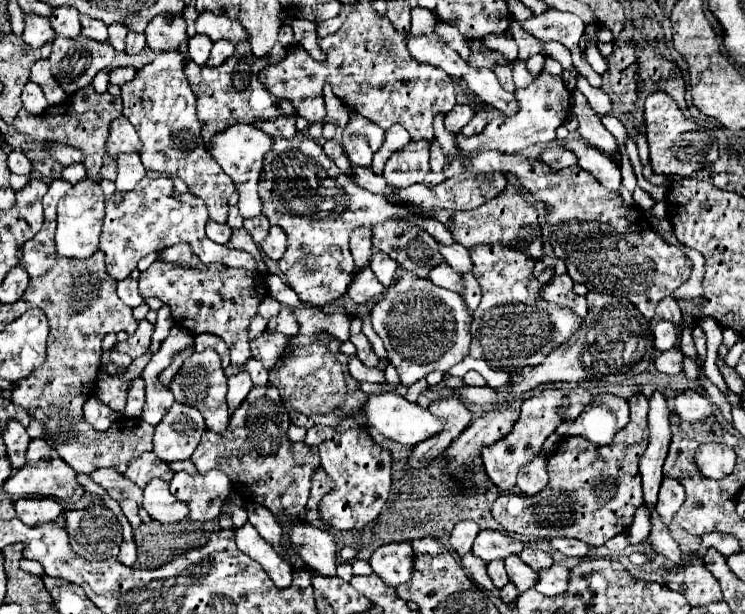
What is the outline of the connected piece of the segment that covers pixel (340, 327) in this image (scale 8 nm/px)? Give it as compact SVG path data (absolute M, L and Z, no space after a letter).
M347 293L325 303L325 305L311 305L301 303L301 307L293 309L295 319L299 323L299 335L333 335L339 341L349 339L349 317L345 309Z

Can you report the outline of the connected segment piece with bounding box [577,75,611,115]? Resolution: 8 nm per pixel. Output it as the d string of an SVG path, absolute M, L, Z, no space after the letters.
M579 75L579 79L577 79L577 89L587 97L589 105L593 107L593 111L595 111L597 115L611 113L611 99L609 99L609 95L607 95L603 89L591 87L589 81L587 81L583 75Z

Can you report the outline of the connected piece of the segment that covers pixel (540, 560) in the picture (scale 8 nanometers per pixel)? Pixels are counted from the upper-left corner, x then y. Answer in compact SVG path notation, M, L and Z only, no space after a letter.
M523 549L521 553L519 553L519 557L523 557L523 561L531 567L531 569L535 569L535 571L539 571L539 569L547 569L547 567L551 567L553 565L553 559L551 559L551 555L547 553L547 551L541 551L541 549Z

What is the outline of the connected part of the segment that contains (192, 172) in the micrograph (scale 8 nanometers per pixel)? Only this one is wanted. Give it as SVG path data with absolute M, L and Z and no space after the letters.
M159 53L149 65L141 67L135 73L135 79L121 87L123 115L143 141L139 155L145 169L183 179L189 185L189 191L205 201L209 219L215 223L225 223L227 199L235 193L235 183L205 151L201 125L195 115L195 95L191 93L183 65L185 57L181 53Z

